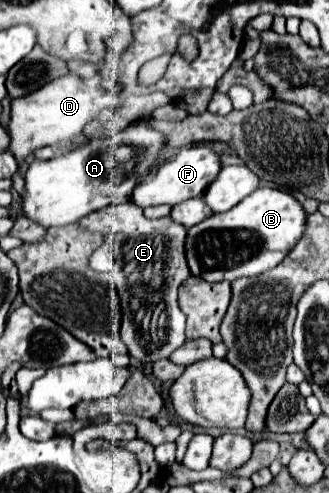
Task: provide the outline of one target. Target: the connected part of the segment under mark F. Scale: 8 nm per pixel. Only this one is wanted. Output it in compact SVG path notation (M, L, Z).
M208 146L182 148L172 160L158 166L154 172L148 174L146 180L142 180L134 188L132 202L136 202L142 208L154 206L154 204L170 204L170 206L180 204L188 198L202 196L206 192L206 186L210 186L210 182L214 182L218 172L220 172L220 158L212 148L208 148Z

